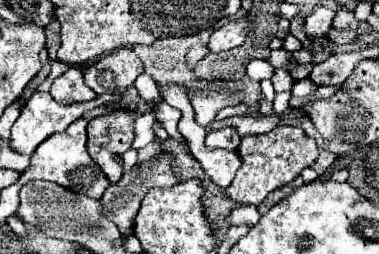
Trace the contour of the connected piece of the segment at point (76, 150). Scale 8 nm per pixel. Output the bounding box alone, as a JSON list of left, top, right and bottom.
[17,119,109,199]

